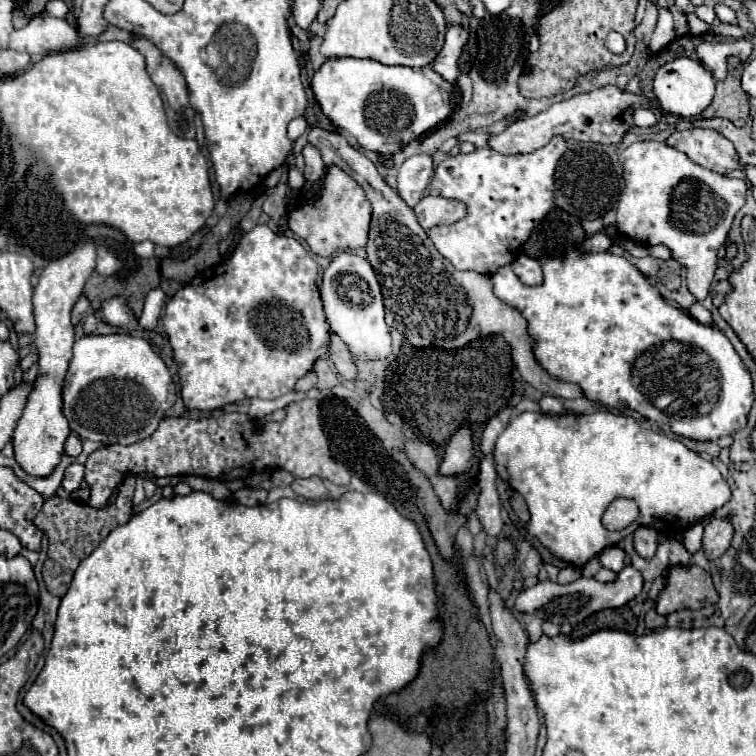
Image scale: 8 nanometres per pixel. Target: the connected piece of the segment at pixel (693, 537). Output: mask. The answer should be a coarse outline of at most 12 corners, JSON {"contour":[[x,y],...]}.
{"contour":[[700,522],[682,530],[685,549],[694,554],[702,547]]}

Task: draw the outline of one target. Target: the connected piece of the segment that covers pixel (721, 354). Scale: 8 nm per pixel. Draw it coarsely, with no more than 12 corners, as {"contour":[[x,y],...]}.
{"contour":[[623,256],[495,270],[535,356],[587,400],[707,442],[751,372]]}

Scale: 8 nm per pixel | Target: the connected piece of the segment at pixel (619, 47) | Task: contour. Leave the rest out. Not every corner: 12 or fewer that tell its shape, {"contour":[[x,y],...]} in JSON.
{"contour":[[619,32],[607,36],[611,52],[621,54],[625,50],[625,38]]}

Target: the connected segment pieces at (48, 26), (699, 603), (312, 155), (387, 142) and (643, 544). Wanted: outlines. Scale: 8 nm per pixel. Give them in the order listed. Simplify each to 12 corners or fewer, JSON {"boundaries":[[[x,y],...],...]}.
{"boundaries":[[[49,14],[13,30],[9,48],[45,56],[77,46],[77,32]],[[673,566],[657,600],[667,616],[719,600],[711,574]],[[307,144],[303,148],[307,182],[317,182],[325,168],[319,150]],[[333,58],[323,114],[395,154],[443,124],[455,86],[431,66]],[[637,528],[633,548],[643,558],[657,550],[657,530]]]}

